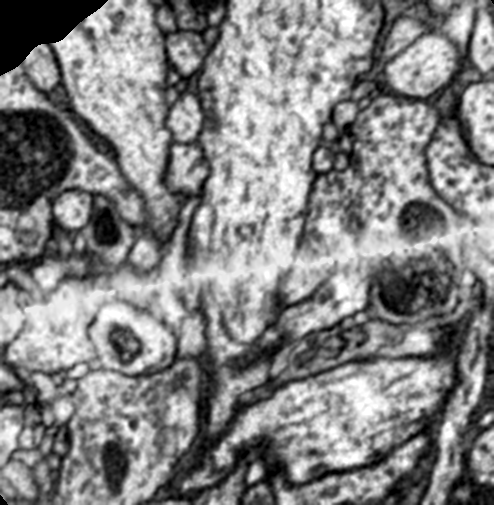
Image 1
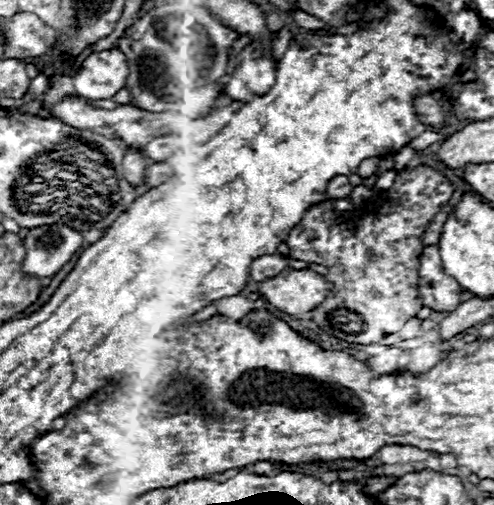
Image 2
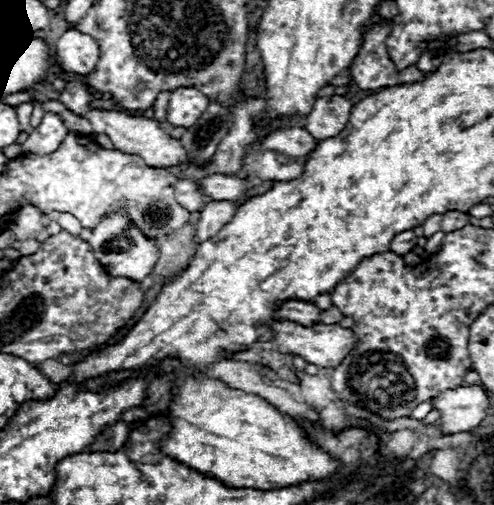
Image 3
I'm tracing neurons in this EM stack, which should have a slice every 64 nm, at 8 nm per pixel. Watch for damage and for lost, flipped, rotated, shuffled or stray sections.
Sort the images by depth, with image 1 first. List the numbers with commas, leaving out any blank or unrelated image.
1, 3, 2

